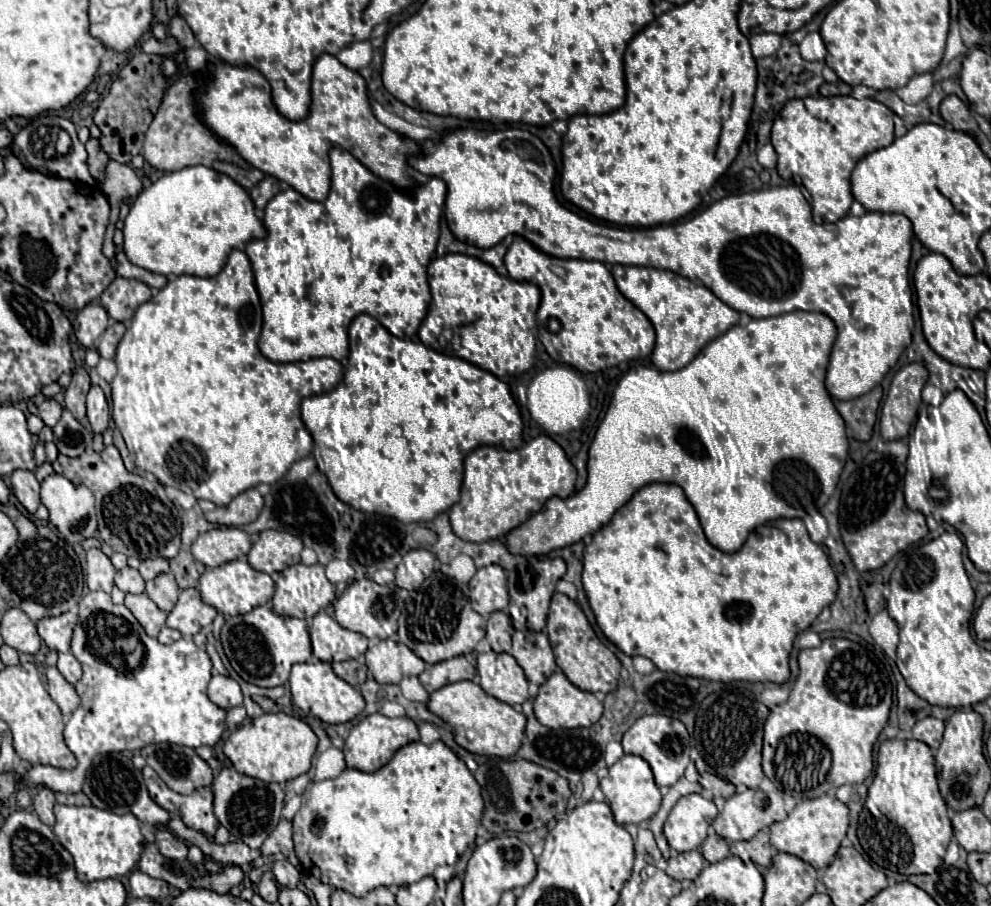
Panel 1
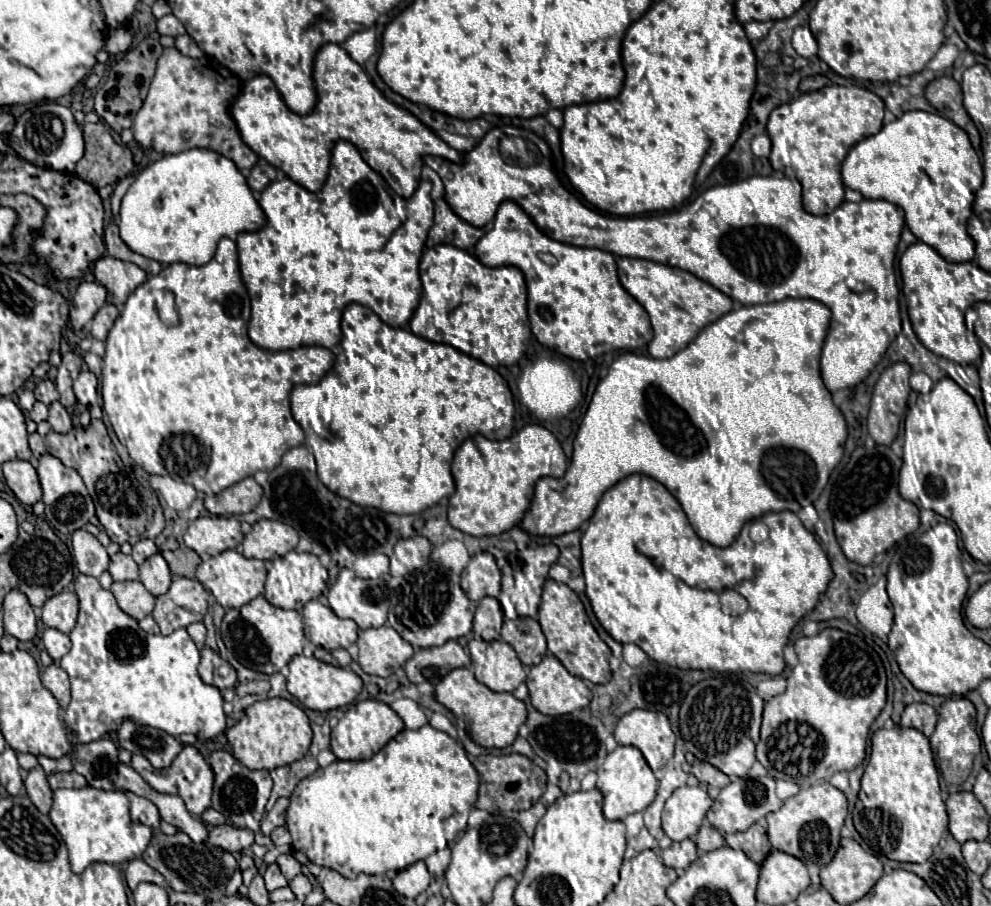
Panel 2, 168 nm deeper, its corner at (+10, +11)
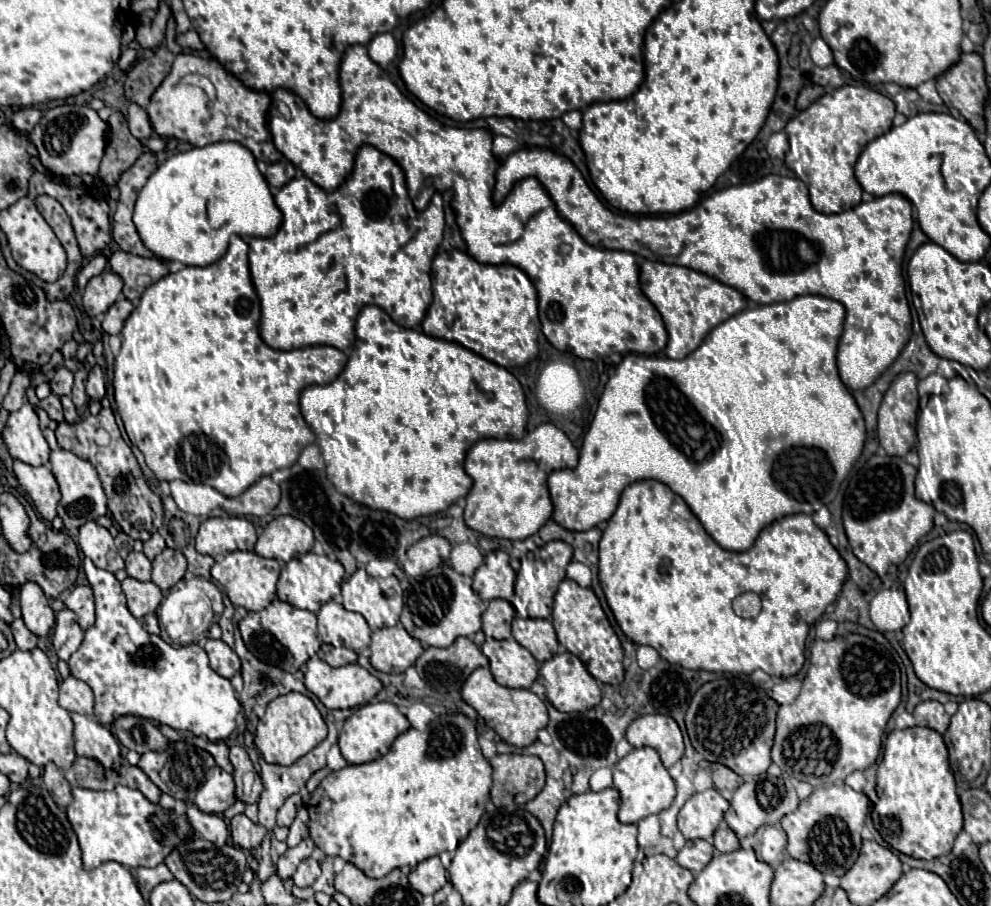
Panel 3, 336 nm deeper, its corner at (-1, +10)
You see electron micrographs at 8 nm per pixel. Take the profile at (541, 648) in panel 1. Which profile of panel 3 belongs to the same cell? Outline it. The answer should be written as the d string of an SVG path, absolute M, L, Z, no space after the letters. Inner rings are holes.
M514 617L511 624L514 639L526 647L536 661L548 661L558 653L558 639L550 619L520 619Z

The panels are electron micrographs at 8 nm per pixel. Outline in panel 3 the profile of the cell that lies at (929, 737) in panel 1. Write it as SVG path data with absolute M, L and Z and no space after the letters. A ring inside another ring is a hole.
M924 701L924 703L916 705L914 719L916 719L916 725L930 727L938 733L944 733L950 725L950 715L944 711L942 703L938 703L938 701Z

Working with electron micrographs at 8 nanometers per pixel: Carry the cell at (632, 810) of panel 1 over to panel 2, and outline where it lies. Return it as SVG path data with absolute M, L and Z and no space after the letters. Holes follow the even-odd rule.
M617 746L597 768L597 788L603 794L603 814L607 820L623 820L627 814L643 812L657 794L657 778L637 748Z

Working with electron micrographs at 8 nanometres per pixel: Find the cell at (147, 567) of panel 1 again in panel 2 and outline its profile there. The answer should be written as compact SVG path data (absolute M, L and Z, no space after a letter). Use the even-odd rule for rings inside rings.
M141 540L133 546L133 560L137 564L141 564L143 560L147 560L153 554L157 554L157 546L153 544L153 540Z

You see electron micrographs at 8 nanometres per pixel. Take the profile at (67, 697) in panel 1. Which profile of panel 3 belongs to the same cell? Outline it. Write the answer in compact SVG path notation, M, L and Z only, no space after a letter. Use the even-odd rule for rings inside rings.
M68 677L60 683L60 705L66 711L80 713L80 715L94 715L94 693L84 681L76 677Z

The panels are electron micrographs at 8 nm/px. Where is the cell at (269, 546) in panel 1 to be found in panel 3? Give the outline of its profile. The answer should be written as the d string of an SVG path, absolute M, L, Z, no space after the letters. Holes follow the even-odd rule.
M282 515L270 521L264 533L258 537L256 553L270 559L290 561L296 555L308 553L312 545L314 545L312 529L292 515Z

